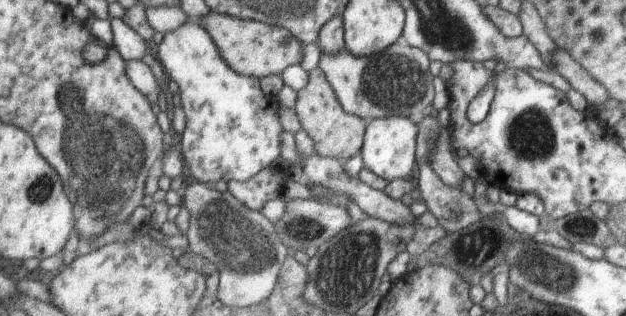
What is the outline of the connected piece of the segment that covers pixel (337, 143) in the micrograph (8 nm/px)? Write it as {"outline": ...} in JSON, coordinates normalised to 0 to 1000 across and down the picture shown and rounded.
{"outline":[[[510,212],[495,225],[489,275],[474,294],[470,351],[479,380],[481,408],[498,437],[503,478],[510,494],[551,513],[577,475],[588,383],[553,358],[546,345],[532,275]]]}

